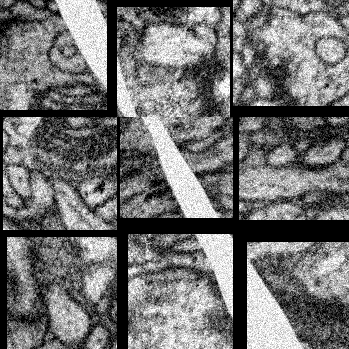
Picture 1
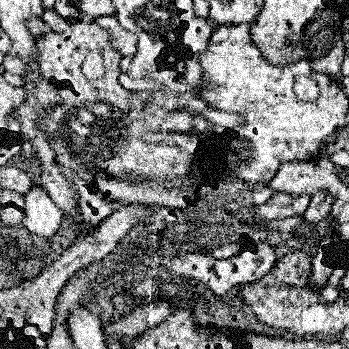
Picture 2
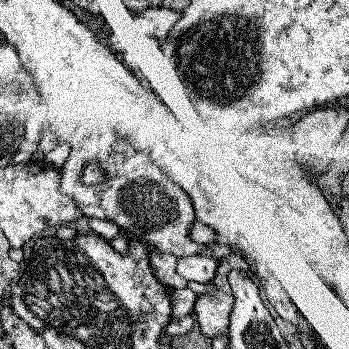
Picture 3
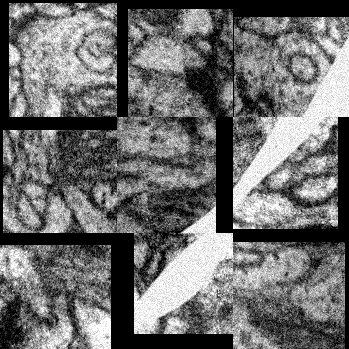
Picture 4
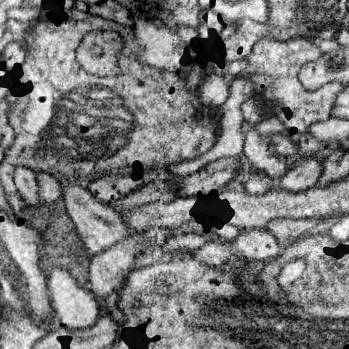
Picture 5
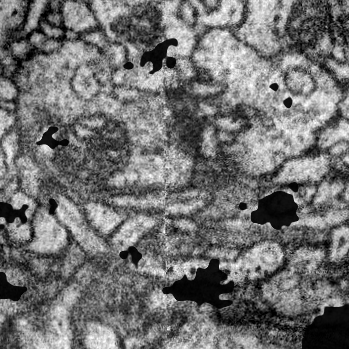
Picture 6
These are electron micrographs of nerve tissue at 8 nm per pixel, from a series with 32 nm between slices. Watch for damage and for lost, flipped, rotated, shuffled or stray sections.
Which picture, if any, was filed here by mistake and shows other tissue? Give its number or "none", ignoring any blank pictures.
3

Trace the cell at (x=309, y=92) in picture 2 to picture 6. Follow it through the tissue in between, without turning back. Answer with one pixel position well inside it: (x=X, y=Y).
(x=298, y=81)

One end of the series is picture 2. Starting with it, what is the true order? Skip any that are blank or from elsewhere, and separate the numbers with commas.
2, 6, 4, 1, 5

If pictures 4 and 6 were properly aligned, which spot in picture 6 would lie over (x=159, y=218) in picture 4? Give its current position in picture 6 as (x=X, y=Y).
(x=175, y=247)

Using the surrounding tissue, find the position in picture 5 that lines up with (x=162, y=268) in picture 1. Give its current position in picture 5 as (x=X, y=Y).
(x=171, y=260)

